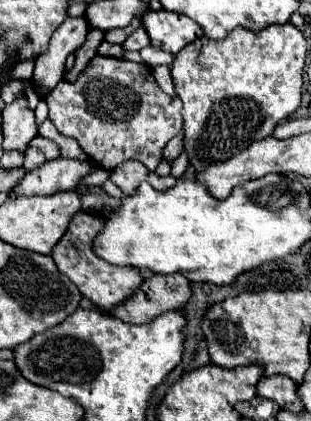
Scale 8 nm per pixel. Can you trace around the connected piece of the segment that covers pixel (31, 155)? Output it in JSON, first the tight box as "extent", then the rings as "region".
{"extent":[25,148,45,170],"region":[[[29,148],[27,152],[25,152],[25,170],[35,170],[35,168],[39,168],[41,164],[45,164],[45,156],[43,156],[43,152],[41,150],[37,150],[37,148]]]}

